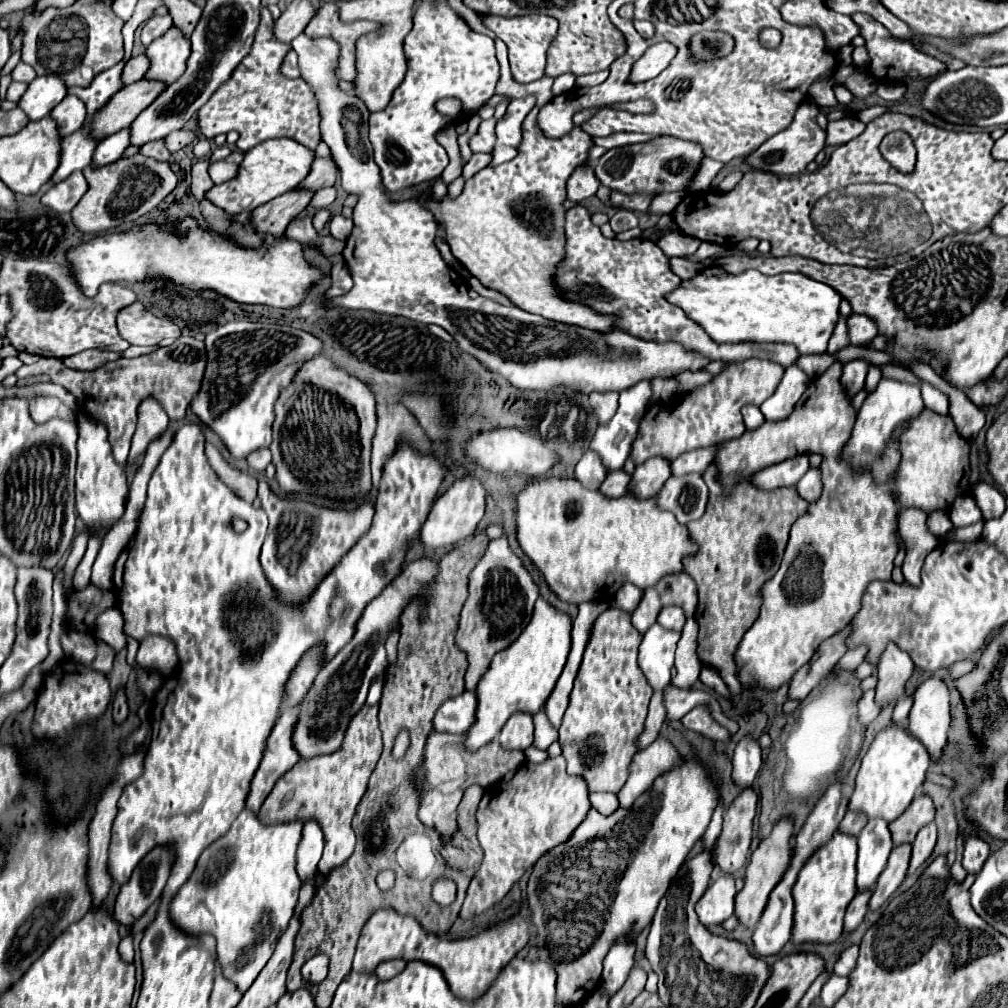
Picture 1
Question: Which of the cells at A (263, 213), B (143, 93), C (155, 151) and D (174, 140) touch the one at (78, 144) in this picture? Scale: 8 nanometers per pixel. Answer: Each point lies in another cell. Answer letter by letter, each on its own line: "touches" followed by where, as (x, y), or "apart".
A: apart
B: touches (91, 131)
C: apart
D: apart

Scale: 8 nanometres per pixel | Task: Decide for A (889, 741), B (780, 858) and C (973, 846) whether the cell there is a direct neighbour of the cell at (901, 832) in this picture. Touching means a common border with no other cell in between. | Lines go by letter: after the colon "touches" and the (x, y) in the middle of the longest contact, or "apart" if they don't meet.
A: touches (905, 809)
B: apart
C: apart

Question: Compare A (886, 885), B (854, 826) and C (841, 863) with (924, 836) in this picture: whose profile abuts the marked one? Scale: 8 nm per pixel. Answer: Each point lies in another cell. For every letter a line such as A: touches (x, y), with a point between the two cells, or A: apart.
A: touches (909, 859)
B: apart
C: apart

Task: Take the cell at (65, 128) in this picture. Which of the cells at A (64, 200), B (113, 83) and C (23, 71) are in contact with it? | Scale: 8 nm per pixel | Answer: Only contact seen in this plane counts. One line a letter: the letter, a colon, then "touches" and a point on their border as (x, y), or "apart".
A: apart
B: touches (82, 101)
C: apart

